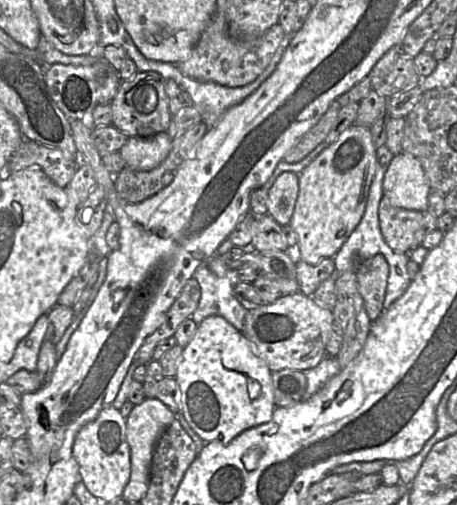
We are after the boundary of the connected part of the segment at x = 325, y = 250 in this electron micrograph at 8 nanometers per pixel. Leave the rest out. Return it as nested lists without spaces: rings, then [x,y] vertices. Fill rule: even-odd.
[[[353,124],[299,173],[298,198],[289,223],[297,234],[297,245],[293,250],[296,259],[317,264],[322,259],[334,258],[340,250],[364,215],[370,185],[376,171],[376,151],[370,128]]]

